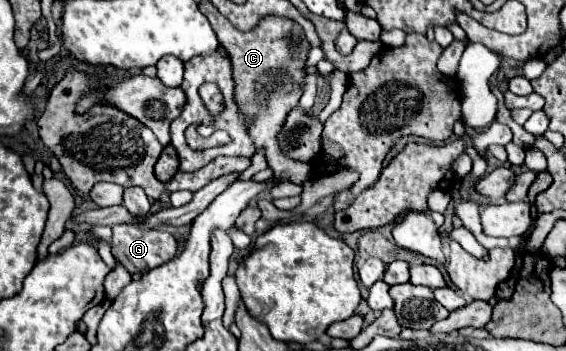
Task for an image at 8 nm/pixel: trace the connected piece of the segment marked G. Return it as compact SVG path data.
M114 225L112 231L112 255L130 273L146 273L174 259L178 251L176 239L164 229L138 229L134 225Z

